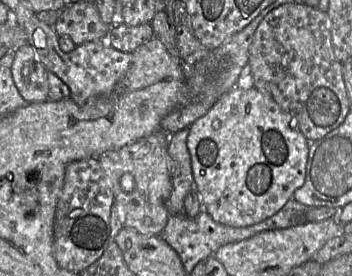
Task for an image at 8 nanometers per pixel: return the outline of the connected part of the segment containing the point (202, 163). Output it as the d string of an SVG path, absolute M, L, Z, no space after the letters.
M240 85L222 95L189 127L186 138L194 190L211 218L222 225L246 227L279 211L305 181L309 142L293 125L291 117L266 92Z

